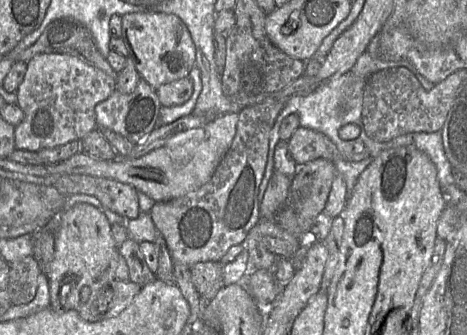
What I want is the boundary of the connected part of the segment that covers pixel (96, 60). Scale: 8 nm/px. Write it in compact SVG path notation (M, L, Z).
M72 18L51 22L38 40L16 58L27 63L38 54L50 53L75 56L117 79L118 73L99 51L90 30Z

